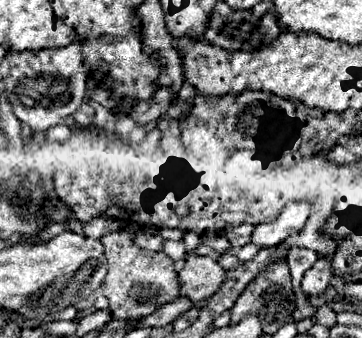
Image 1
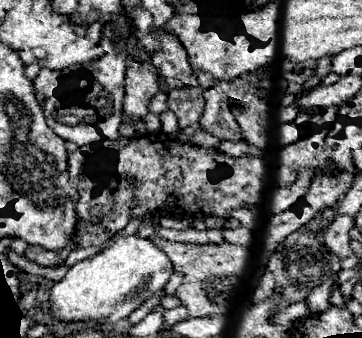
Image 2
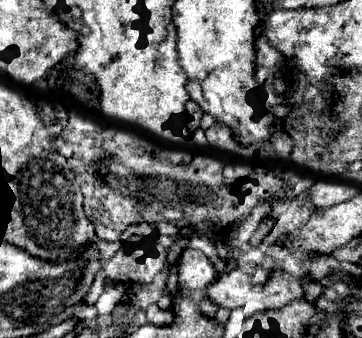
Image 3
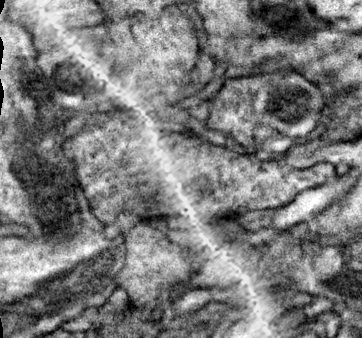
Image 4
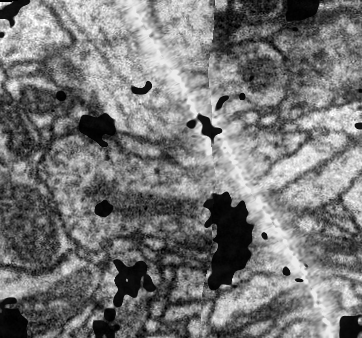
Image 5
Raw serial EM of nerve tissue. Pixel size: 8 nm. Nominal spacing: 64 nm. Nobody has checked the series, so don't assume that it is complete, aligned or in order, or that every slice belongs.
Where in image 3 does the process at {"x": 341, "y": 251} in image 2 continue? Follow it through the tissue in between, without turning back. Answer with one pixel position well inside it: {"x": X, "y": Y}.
{"x": 352, "y": 252}

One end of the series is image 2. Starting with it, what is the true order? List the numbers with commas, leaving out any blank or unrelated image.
2, 1, 4, 5, 3

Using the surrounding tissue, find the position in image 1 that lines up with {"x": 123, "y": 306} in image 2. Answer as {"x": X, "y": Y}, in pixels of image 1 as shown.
{"x": 59, "y": 297}

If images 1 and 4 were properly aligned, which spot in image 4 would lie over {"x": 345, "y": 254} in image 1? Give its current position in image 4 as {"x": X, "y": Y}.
{"x": 357, "y": 241}

